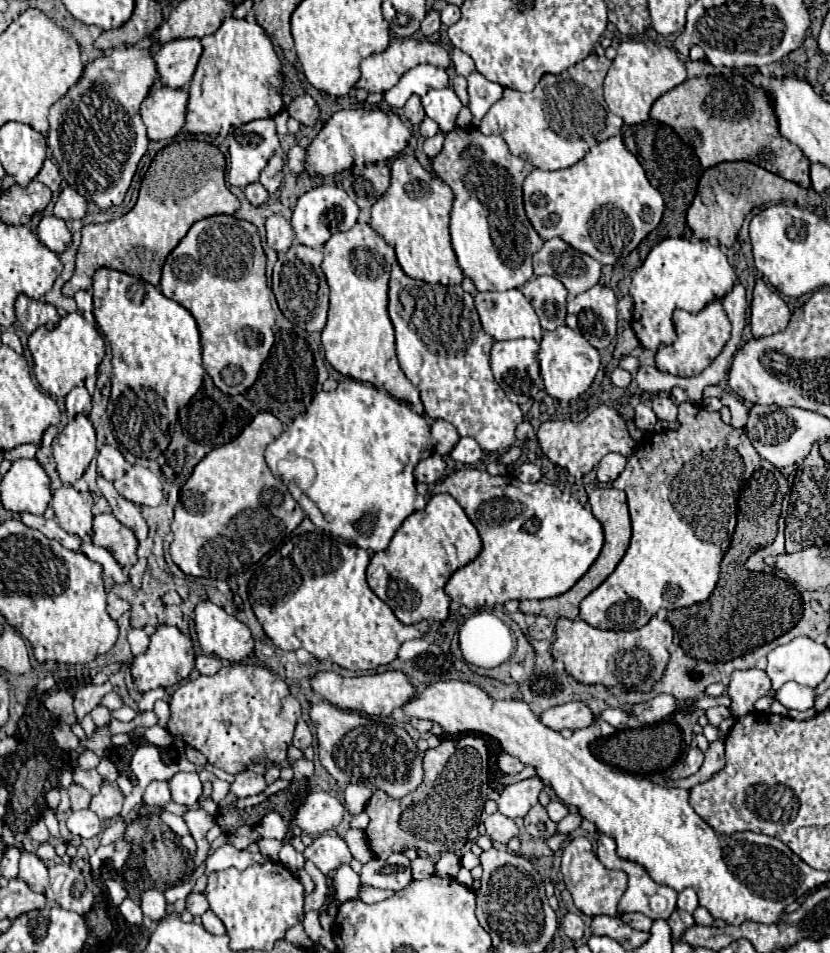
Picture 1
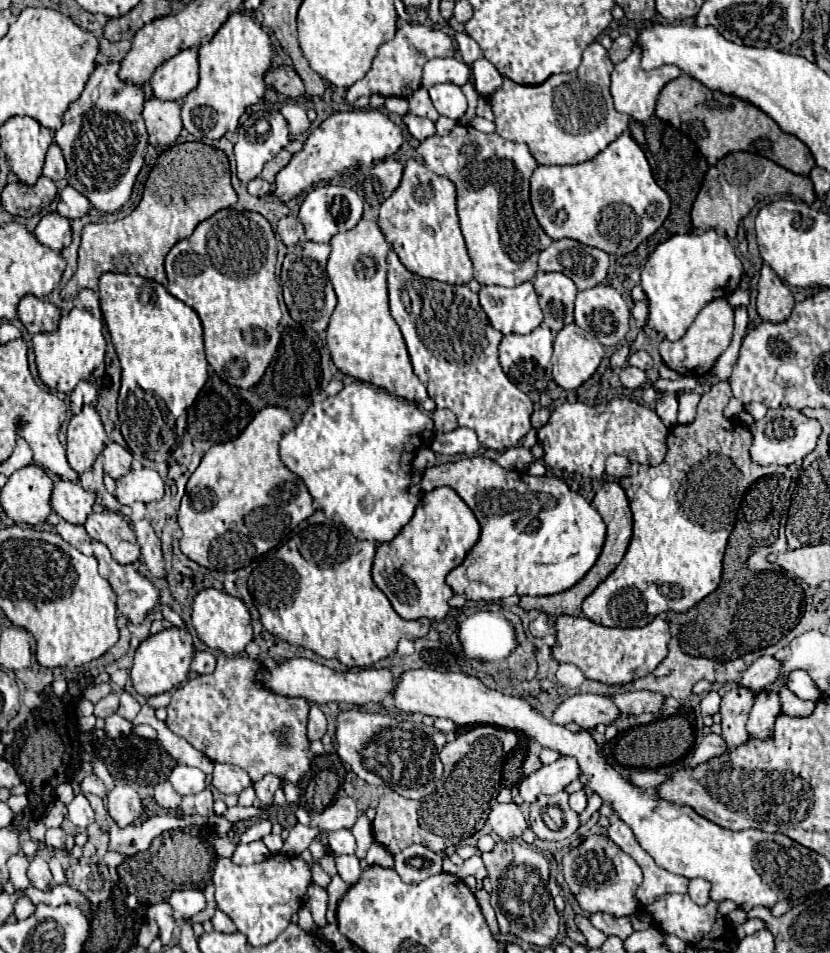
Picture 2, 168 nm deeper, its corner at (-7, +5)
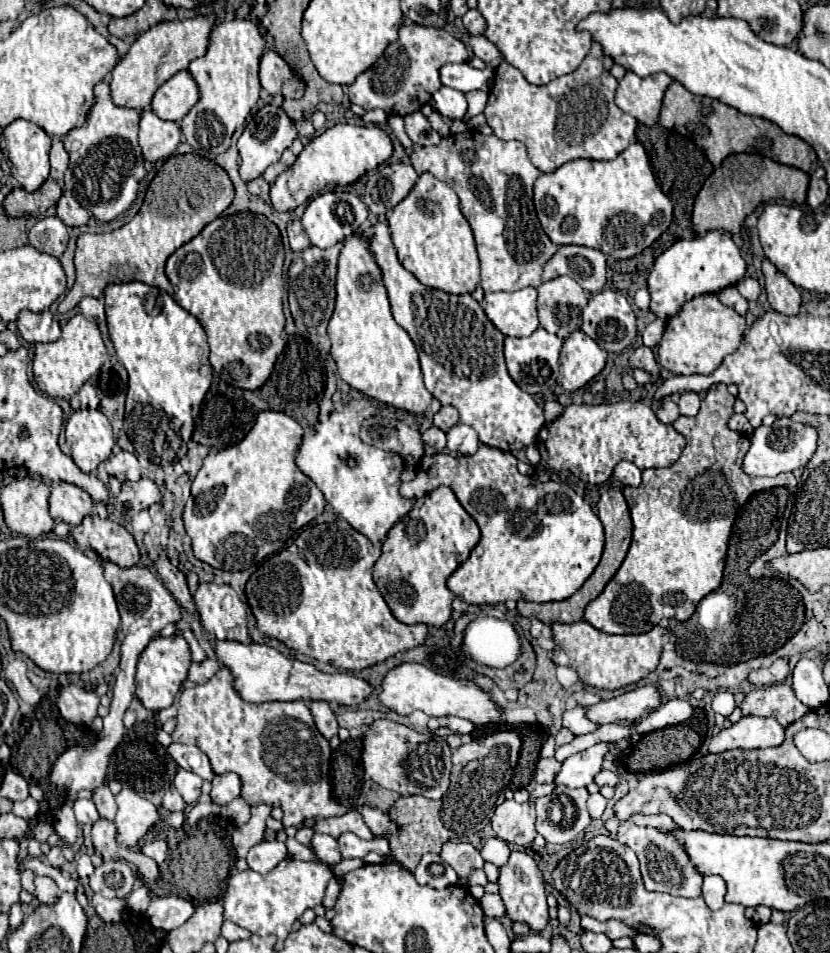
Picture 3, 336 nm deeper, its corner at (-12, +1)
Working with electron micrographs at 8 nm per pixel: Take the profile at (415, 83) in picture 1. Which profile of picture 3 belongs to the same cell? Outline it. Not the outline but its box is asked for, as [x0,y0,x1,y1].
[441,62,493,92]

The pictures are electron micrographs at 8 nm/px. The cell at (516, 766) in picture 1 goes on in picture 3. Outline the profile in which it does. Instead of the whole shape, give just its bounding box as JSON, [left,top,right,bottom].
[535,758,561,784]

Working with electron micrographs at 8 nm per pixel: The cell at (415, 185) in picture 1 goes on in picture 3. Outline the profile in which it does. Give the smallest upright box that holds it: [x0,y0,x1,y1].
[387,172,479,294]

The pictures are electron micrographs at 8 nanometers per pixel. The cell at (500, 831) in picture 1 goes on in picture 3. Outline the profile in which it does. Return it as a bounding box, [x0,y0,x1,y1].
[491,800,535,846]

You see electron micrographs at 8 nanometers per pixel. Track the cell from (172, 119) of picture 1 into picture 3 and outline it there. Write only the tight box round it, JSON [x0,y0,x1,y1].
[139,110,181,162]

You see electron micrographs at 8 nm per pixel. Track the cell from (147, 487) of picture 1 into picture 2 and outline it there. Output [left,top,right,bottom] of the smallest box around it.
[116,468,164,506]

